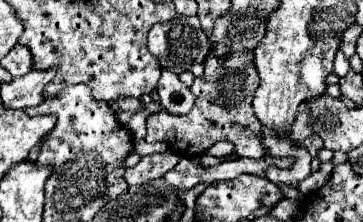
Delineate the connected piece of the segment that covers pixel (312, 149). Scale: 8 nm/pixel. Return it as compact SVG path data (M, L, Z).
M311 135L311 137L307 137L307 139L301 139L301 141L296 141L297 147L303 147L305 145L305 149L311 153L311 157L313 157L313 163L311 163L311 169L313 171L317 171L319 169L319 151L323 149L323 141L319 139L319 135Z

